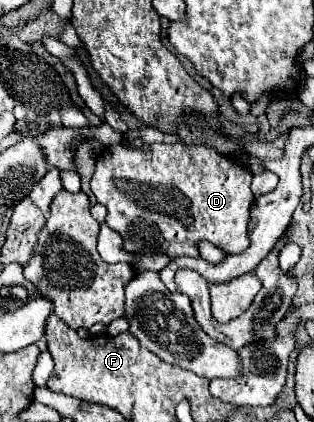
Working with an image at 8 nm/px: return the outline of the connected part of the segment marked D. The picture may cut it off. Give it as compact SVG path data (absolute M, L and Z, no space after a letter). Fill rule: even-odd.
M125 144L109 146L105 152L101 152L101 158L97 158L95 172L93 172L93 178L91 178L91 190L93 190L95 198L97 198L97 202L105 204L107 210L109 210L107 226L121 234L125 250L137 252L137 254L167 252L171 258L175 258L175 256L193 256L193 258L197 258L199 256L199 250L197 250L197 242L199 240L215 242L215 246L219 246L223 252L241 252L241 250L245 250L249 246L247 224L249 224L249 210L251 210L251 204L253 204L253 192L251 192L249 186L251 186L251 172L247 168L229 162L227 158L223 158L221 154L217 154L211 148L205 148L205 146L185 146L185 144L153 144L149 148L143 148L143 150L135 150L135 148L129 148ZM117 182L125 182L123 190L119 190Z

